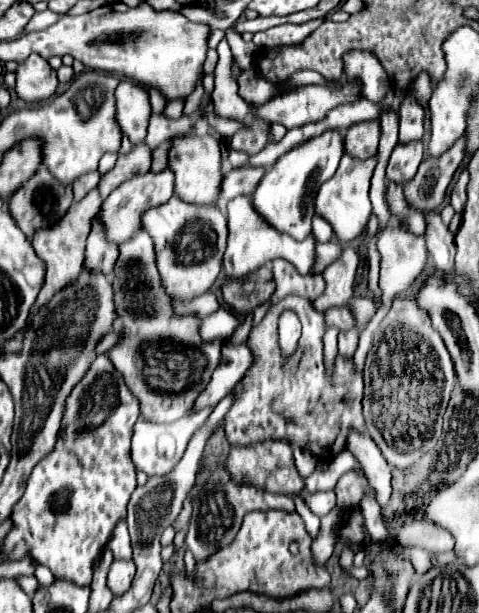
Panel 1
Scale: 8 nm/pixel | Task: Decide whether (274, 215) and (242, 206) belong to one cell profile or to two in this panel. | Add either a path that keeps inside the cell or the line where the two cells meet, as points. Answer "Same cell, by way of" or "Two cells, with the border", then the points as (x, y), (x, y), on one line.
Two cells, with the border (251, 196), (256, 212), (270, 226), (276, 228), (278, 232), (287, 234), (297, 241), (305, 240), (312, 233)

